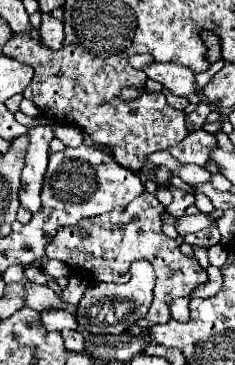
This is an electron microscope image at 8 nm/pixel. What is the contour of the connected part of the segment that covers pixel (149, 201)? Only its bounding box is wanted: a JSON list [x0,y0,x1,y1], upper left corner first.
[45,192,207,326]

